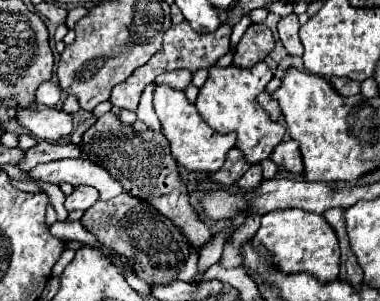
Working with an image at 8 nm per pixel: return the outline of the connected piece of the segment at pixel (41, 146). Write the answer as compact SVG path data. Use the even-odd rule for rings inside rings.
M41 140L33 148L27 150L27 160L19 164L21 170L31 170L37 164L43 162L53 162L53 160L63 160L63 158L79 158L81 156L81 144L59 144L59 142L47 142Z

